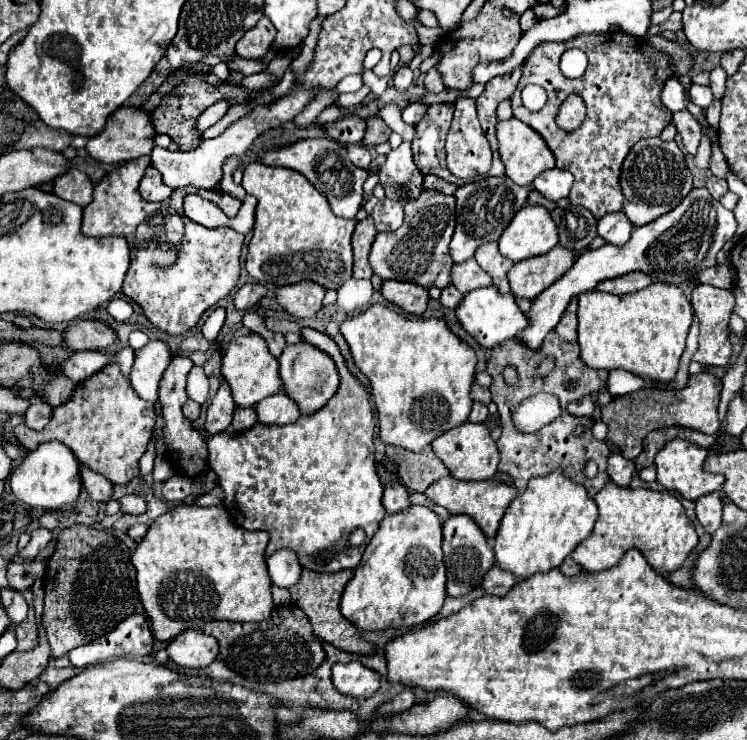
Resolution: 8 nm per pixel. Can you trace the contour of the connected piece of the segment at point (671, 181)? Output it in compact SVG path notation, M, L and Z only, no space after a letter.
M648 137L638 141L622 163L620 189L624 195L622 213L630 219L634 227L646 225L660 215L672 211L680 199L692 189L692 173L684 163L684 153L676 141L662 141L660 137Z

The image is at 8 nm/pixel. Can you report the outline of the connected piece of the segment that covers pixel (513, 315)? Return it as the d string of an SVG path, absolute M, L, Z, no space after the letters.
M482 287L476 291L470 291L464 295L464 299L460 301L458 309L456 309L456 317L460 321L460 325L484 347L492 349L496 345L502 345L508 339L516 339L526 327L528 327L528 317L520 311L520 307L516 305L516 299L512 293L508 295L500 295L496 291L496 287Z

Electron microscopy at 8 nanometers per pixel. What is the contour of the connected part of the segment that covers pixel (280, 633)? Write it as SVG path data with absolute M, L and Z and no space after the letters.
M296 605L274 607L272 617L262 623L212 621L204 625L204 633L220 641L220 659L250 687L288 687L290 681L316 671L324 661L322 643L314 637L306 613Z

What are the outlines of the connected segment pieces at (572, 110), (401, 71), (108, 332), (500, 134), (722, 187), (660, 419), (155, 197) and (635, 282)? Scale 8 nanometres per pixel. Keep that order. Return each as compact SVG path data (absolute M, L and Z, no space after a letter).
M572 93L560 105L560 111L556 115L556 123L564 131L574 131L576 127L580 127L582 121L584 121L584 101L576 93Z
M398 67L394 73L394 89L396 91L408 91L408 87L414 81L414 73L410 71L410 67Z
M74 321L64 331L64 343L72 351L100 351L116 339L118 333L104 321Z
M518 119L498 121L496 137L506 177L518 185L530 185L542 171L554 165L554 155L544 139Z
M710 177L710 179L706 181L706 189L712 193L712 197L714 197L714 199L720 199L720 197L728 191L728 185L726 185L726 181L724 181L724 179Z
M698 373L688 379L682 391L656 391L640 389L628 395L614 397L608 405L600 407L600 419L608 425L608 439L620 449L626 459L636 459L642 451L642 441L650 431L664 429L670 425L680 425L688 429L702 431L706 435L716 435L720 429L718 403L720 403L722 381L712 373Z
M152 165L148 167L146 175L140 181L140 195L146 201L166 201L172 195L172 187L168 187L162 179L160 179L160 171L156 171Z
M634 271L634 273L626 273L622 277L614 277L608 281L600 281L596 285L596 291L606 291L606 293L616 293L616 295L628 295L634 291L640 291L644 287L648 287L652 281L646 273Z

